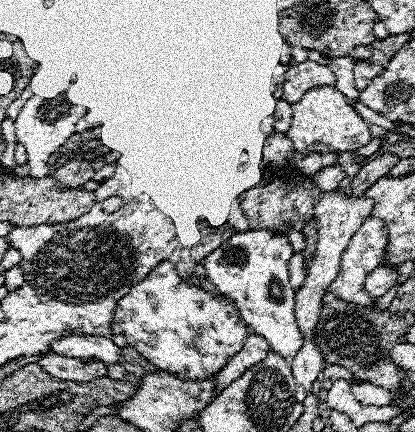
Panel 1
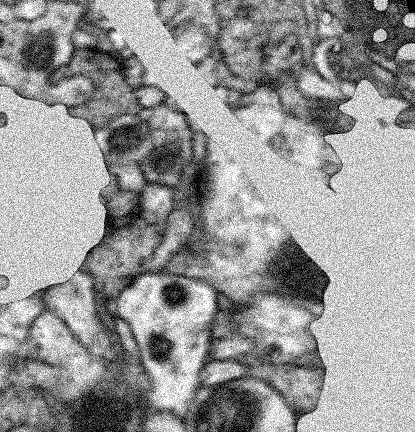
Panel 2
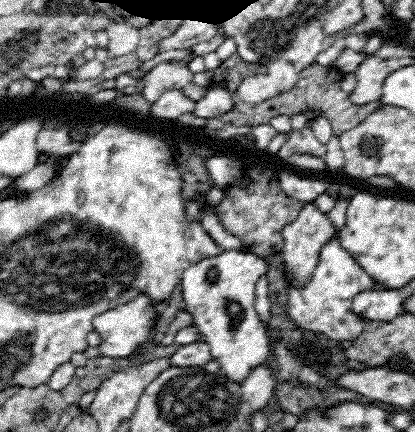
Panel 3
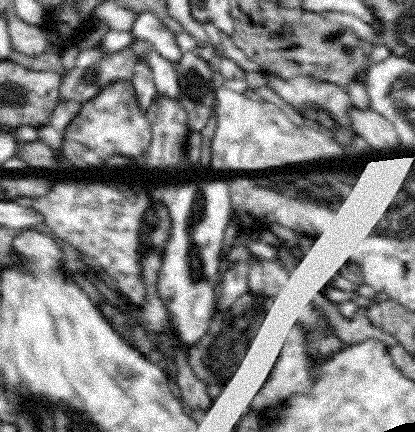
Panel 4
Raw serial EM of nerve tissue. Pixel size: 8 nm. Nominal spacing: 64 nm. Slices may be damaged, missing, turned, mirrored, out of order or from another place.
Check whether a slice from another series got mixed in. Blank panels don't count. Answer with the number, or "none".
none

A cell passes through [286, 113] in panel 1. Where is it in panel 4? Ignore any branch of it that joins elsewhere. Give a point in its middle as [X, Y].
[143, 84]

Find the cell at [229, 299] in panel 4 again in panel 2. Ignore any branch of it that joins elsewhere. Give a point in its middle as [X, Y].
[217, 372]

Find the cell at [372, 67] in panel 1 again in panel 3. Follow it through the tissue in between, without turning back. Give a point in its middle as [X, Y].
[333, 159]

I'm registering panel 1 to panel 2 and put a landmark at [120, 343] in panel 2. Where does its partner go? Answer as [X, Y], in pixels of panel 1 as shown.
[304, 275]

